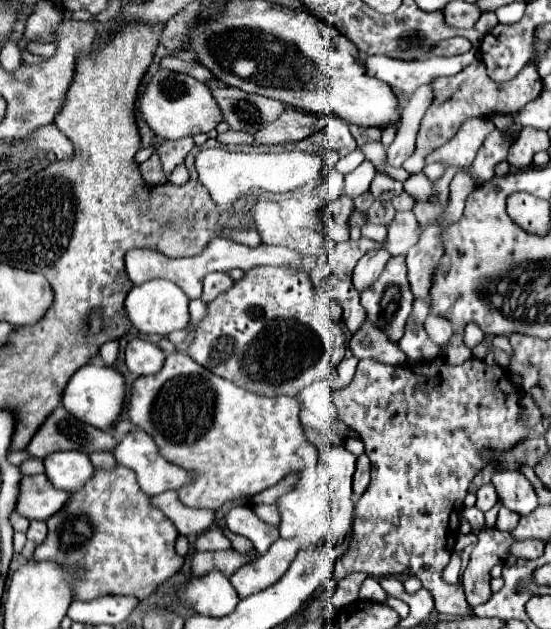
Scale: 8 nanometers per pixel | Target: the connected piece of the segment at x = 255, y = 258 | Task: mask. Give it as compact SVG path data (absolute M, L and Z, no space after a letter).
M213 239L213 241L207 243L207 247L199 255L177 257L177 259L171 259L171 257L159 253L159 251L153 251L153 249L131 249L125 255L125 263L127 263L127 275L129 275L131 283L145 283L145 281L163 277L163 279L169 279L175 285L179 285L189 299L201 297L201 283L203 283L203 277L207 273L227 271L231 267L237 267L237 269L245 271L245 269L265 265L265 263L271 263L271 265L301 265L301 267L307 267L307 269L315 267L315 261L311 257L301 257L295 251L289 251L287 247L273 247L273 245L247 247L247 245L239 245L239 243L233 243L233 241L229 243L227 239Z

